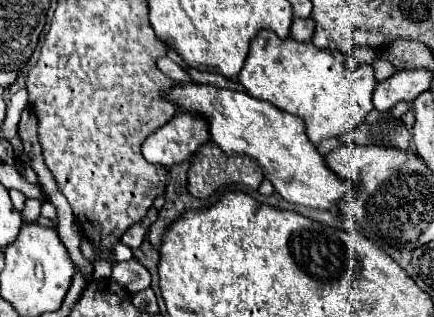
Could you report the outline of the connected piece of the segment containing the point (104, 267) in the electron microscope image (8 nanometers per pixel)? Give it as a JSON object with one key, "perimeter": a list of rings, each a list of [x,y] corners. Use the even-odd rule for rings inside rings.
{"perimeter":[[[99,260],[94,263],[93,279],[100,280],[110,278],[112,272],[112,265],[105,260]]]}

